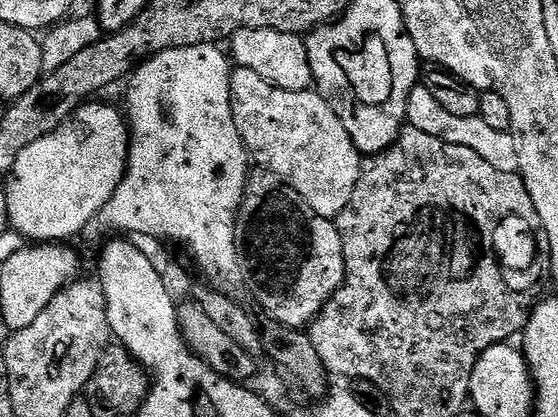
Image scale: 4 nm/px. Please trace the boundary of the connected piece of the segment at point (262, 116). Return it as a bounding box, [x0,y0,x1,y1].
[232,67,362,218]

